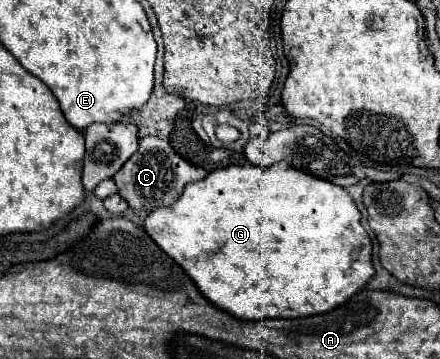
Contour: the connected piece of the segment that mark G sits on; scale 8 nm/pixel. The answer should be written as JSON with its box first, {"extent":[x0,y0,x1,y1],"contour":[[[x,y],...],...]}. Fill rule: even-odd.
{"extent":[144,163,374,321],"contour":[[[246,163],[246,165],[230,165],[226,169],[216,169],[210,175],[206,175],[202,181],[188,183],[188,187],[184,187],[182,195],[172,205],[150,211],[144,219],[144,231],[150,235],[150,239],[154,239],[154,243],[158,243],[158,247],[164,253],[168,253],[170,259],[174,259],[188,273],[188,277],[198,287],[198,291],[202,295],[206,295],[206,299],[210,299],[210,303],[214,307],[224,309],[226,313],[230,313],[232,317],[242,319],[242,321],[276,319],[276,317],[298,319],[298,317],[328,313],[328,311],[336,309],[340,303],[344,303],[346,299],[350,299],[374,275],[372,257],[370,257],[372,243],[370,243],[368,233],[360,225],[360,211],[354,205],[352,197],[342,187],[336,187],[334,183],[328,183],[324,179],[318,179],[304,171],[298,171],[298,169],[290,167],[288,163],[278,163],[272,167],[260,167],[260,165]]]}

